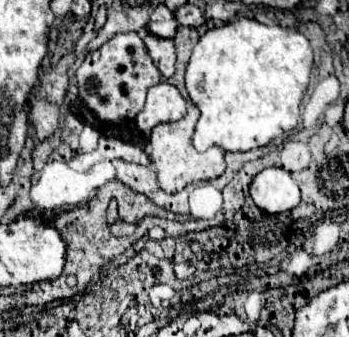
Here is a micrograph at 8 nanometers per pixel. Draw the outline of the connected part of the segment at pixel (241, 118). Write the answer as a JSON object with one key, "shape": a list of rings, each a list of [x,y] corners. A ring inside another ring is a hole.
{"shape":[[[246,17],[206,31],[196,43],[186,69],[188,95],[200,109],[200,119],[192,135],[194,149],[204,151],[208,147],[220,147],[224,151],[250,151],[292,131],[300,119],[300,103],[308,89],[310,73],[312,47],[298,31],[288,31],[278,25],[268,27]]]}

